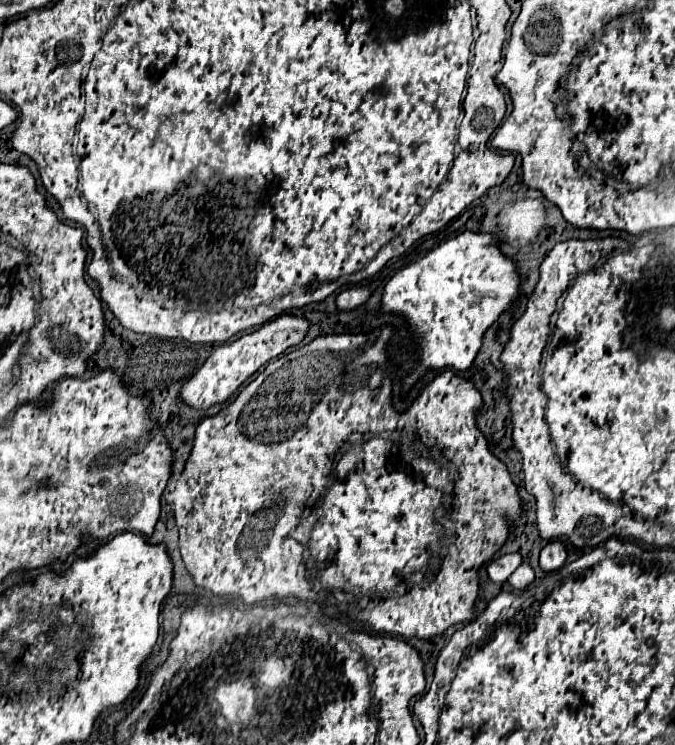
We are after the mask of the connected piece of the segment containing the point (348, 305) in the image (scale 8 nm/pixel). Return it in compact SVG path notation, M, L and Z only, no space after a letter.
M363 285L349 287L349 289L345 289L345 291L339 293L339 297L337 297L337 307L339 307L341 311L353 311L353 309L357 309L359 305L363 305L363 303L369 299L369 295L371 295L369 287L363 287Z

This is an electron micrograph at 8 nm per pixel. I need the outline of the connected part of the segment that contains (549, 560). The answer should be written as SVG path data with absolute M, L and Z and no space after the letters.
M551 541L543 547L543 551L539 555L539 567L543 571L557 571L559 567L563 567L565 559L567 559L565 545L561 541Z

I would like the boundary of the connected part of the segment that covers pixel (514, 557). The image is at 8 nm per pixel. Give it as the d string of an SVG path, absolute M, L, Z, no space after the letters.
M509 553L509 555L501 555L501 557L493 559L487 565L489 579L495 583L505 583L509 579L509 575L519 567L519 563L523 563L523 557L519 553Z

